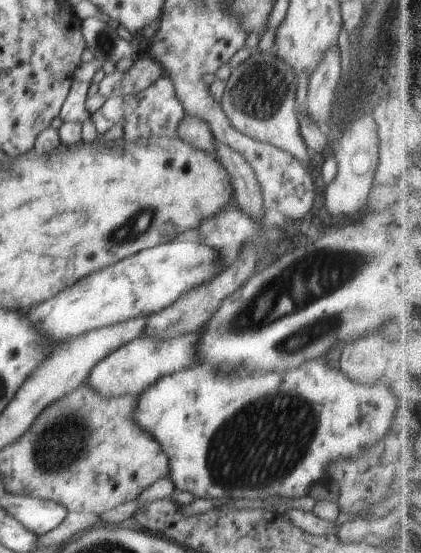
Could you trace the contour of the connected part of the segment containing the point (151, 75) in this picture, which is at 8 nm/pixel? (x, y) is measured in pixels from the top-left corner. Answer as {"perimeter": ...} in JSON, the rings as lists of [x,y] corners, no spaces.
{"perimeter":[[[135,56],[134,64],[127,72],[111,72],[99,83],[99,95],[106,100],[110,97],[125,97],[139,93],[152,86],[161,77],[161,64],[152,56]]]}

